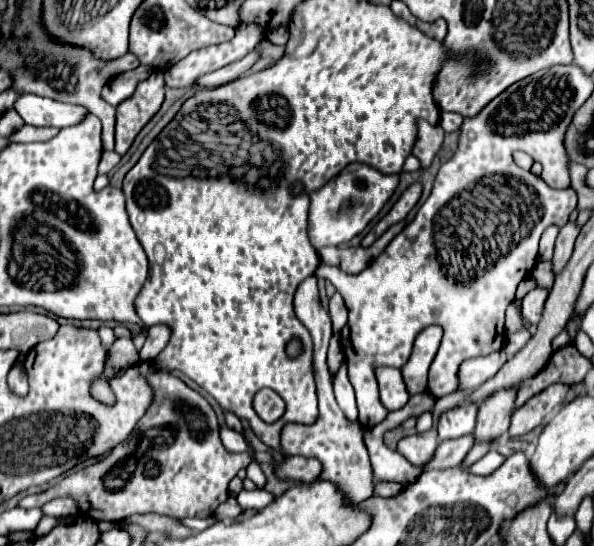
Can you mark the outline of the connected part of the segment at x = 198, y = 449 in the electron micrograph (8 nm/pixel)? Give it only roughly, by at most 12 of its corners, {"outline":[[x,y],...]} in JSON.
{"outline":[[176,376],[126,442],[56,486],[82,516],[208,518],[258,454]]}

